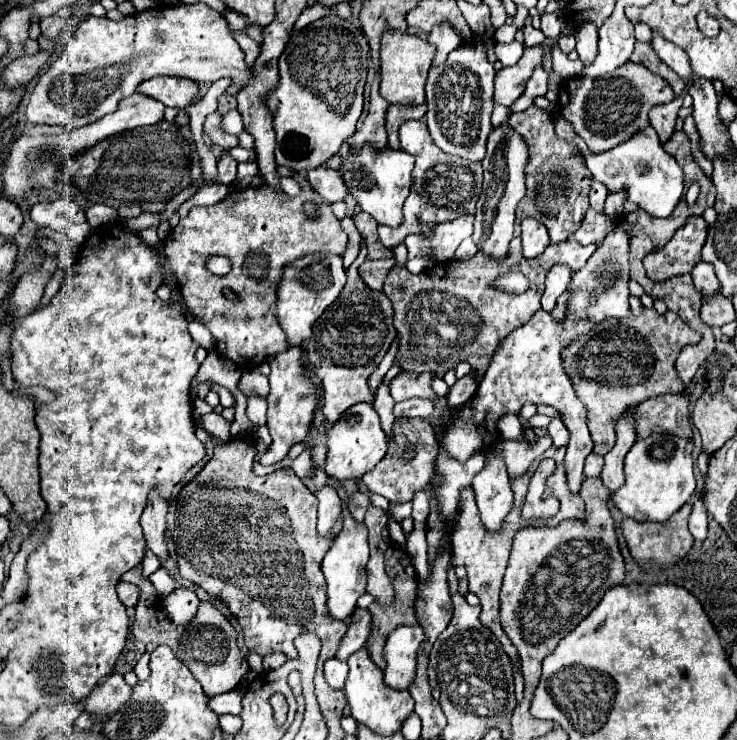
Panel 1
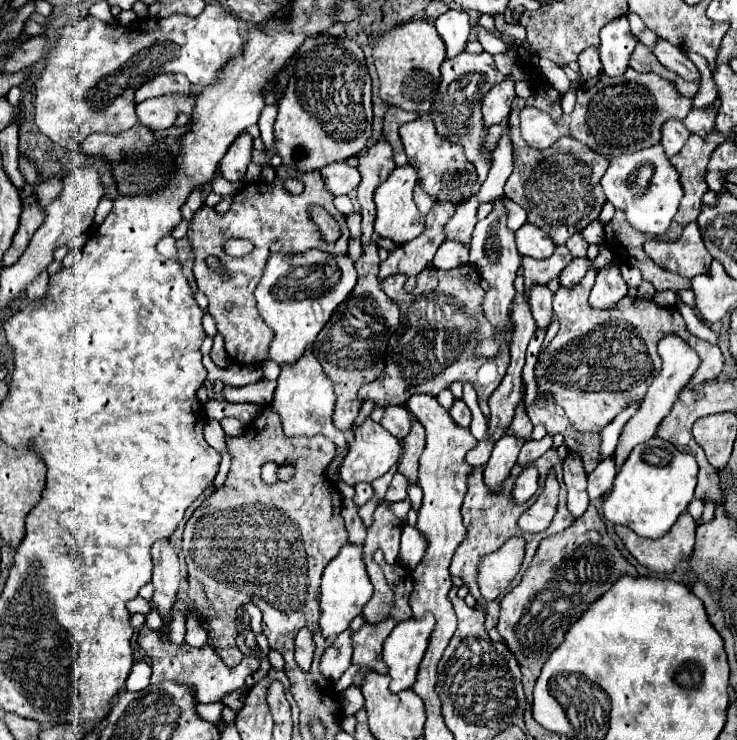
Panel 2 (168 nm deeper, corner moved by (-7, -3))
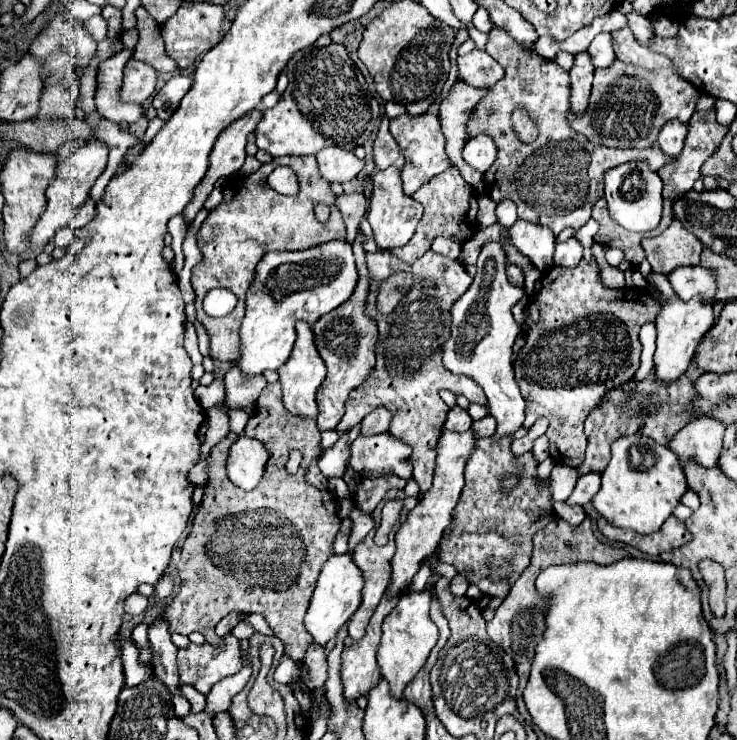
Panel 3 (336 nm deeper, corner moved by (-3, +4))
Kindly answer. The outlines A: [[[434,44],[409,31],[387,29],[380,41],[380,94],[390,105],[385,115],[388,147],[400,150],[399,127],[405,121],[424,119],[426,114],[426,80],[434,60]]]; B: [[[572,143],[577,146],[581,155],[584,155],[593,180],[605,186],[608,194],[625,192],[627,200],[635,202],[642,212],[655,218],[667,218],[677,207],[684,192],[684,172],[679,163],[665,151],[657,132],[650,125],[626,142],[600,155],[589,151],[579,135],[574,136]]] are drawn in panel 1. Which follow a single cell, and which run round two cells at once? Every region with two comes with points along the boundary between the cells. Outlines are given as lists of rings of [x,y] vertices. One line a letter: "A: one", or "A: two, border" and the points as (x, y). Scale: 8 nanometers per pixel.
A: two, border (425, 103), (419, 105), (390, 104)
B: one

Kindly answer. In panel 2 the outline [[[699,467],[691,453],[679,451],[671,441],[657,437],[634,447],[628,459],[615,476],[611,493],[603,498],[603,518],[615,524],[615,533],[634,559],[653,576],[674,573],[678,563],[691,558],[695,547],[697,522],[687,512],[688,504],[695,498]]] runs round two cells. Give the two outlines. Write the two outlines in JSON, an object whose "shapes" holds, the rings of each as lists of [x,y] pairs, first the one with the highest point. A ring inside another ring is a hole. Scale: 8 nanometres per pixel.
{"shapes":[[[[655,435],[646,443],[636,445],[617,472],[611,493],[603,498],[603,518],[615,525],[624,525],[647,539],[658,539],[670,531],[680,515],[687,512],[688,504],[695,498],[698,471],[696,458],[691,453],[679,451],[671,441]]],[[[684,512],[676,520],[676,524],[670,528],[670,531],[658,539],[647,539],[647,537],[637,535],[632,529],[624,525],[615,525],[615,533],[622,539],[626,549],[640,565],[646,567],[651,575],[662,577],[663,575],[674,573],[678,563],[682,563],[684,559],[691,558],[695,547],[696,528],[697,522],[688,512]]]]}

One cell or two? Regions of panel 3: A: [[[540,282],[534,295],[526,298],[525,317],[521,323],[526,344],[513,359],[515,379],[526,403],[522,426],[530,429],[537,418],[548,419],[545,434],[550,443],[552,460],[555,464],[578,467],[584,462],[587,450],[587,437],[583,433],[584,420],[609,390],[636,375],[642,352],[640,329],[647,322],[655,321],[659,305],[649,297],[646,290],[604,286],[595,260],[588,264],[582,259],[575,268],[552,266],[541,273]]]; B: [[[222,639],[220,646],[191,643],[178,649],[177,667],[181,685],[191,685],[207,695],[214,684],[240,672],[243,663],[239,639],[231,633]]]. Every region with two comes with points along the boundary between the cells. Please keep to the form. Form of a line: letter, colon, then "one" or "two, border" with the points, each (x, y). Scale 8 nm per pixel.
A: one
B: one

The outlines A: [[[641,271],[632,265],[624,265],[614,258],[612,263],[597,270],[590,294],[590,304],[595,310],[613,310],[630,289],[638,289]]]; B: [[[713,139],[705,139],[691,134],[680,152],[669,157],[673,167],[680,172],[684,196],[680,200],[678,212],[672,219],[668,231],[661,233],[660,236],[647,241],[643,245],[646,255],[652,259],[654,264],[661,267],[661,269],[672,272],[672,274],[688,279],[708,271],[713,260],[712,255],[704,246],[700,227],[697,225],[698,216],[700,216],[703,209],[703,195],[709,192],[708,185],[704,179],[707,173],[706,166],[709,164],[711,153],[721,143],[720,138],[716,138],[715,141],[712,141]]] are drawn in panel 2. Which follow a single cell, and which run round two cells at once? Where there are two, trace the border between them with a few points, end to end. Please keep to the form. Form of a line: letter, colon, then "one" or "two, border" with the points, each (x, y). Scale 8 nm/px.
A: two, border (622, 263), (620, 271), (623, 281), (628, 288)
B: two, border (696, 222), (690, 222), (682, 230), (679, 237), (673, 241), (654, 238)

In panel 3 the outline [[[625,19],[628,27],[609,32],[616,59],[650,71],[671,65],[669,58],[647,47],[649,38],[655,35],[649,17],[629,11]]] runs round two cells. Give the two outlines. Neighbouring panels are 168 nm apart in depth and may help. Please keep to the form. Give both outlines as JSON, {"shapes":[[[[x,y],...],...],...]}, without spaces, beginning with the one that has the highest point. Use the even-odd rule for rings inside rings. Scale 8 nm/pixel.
{"shapes":[[[[629,11],[629,14],[625,15],[625,19],[628,23],[629,30],[634,34],[634,38],[640,44],[647,46],[649,38],[655,35],[649,17],[639,16],[635,11]]],[[[629,27],[619,28],[609,33],[617,60],[650,71],[671,65],[669,58],[640,44]]]]}

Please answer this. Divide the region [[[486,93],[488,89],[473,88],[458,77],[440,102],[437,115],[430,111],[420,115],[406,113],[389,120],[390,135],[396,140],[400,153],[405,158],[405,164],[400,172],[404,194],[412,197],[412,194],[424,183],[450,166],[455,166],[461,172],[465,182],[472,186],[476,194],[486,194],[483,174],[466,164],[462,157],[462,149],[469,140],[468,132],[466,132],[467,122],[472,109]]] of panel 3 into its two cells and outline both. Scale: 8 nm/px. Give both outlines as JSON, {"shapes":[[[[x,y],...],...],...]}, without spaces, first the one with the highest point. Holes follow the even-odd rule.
{"shapes":[[[[460,77],[452,84],[448,94],[444,96],[444,99],[440,102],[439,113],[437,116],[440,120],[440,128],[445,137],[445,152],[448,155],[448,160],[451,166],[461,172],[461,176],[465,178],[465,182],[472,186],[472,189],[476,191],[476,194],[486,194],[485,183],[483,174],[480,174],[477,170],[474,170],[469,164],[464,162],[462,157],[462,149],[468,143],[469,137],[466,132],[467,122],[471,116],[472,109],[476,106],[477,102],[488,93],[488,89],[476,89],[468,85]]],[[[430,111],[420,115],[402,114],[389,120],[389,131],[392,138],[396,140],[400,153],[405,158],[400,178],[403,192],[407,196],[412,197],[412,194],[420,189],[424,183],[451,166],[445,152],[444,133],[440,128],[440,120],[436,114],[430,113]]]]}

